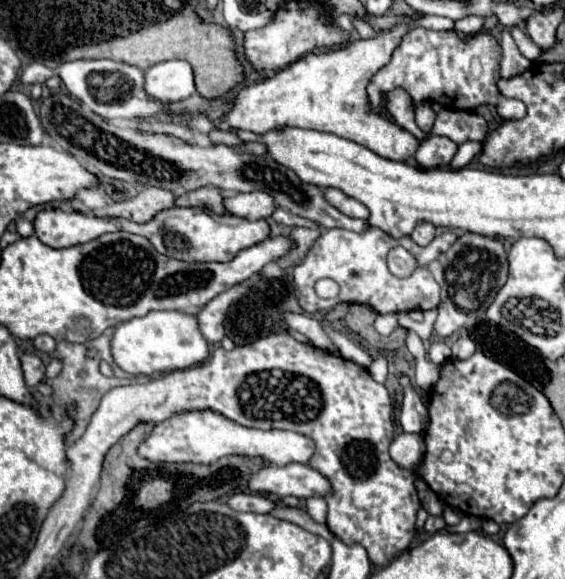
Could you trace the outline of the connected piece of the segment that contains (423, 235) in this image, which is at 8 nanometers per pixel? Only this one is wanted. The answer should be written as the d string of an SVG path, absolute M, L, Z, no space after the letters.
M421 223L415 227L410 237L417 245L429 245L435 237L435 227L431 223Z

